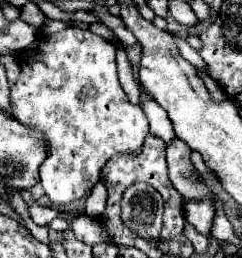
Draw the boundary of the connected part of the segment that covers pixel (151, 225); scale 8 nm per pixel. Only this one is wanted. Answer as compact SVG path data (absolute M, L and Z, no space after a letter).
M131 185L123 195L121 219L139 237L157 239L163 225L163 197L151 185Z

